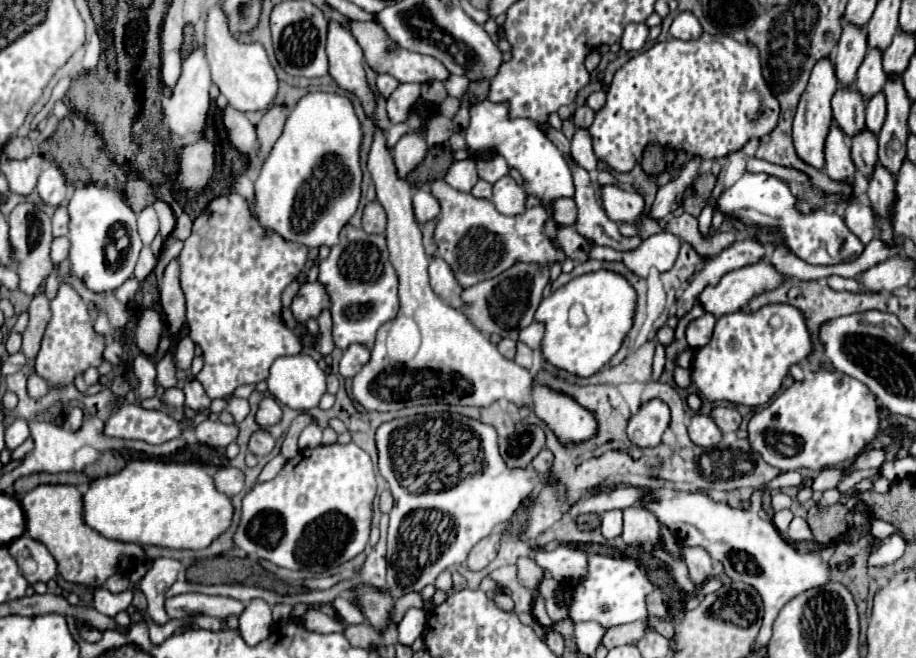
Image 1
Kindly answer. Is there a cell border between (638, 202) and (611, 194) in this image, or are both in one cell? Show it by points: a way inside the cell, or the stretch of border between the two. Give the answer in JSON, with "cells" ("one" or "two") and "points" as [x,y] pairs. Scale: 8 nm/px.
{"cells":"one","points":[[625,198]]}

